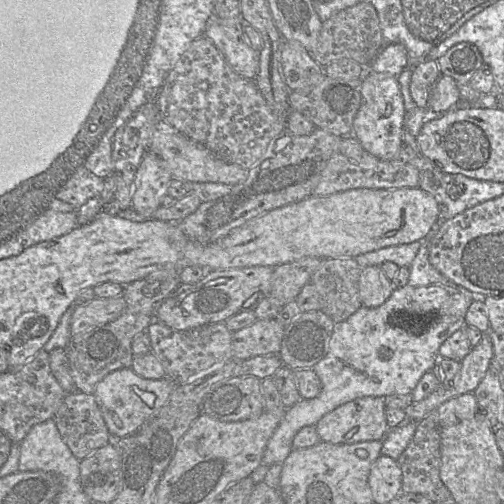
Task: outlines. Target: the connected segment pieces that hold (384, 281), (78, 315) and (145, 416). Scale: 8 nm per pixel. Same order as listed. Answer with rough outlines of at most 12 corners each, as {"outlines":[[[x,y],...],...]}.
{"outlines":[[[380,266],[361,269],[363,306],[378,307],[394,289]],[[122,295],[74,306],[71,337],[114,321]],[[131,367],[107,374],[93,396],[112,439],[131,436],[176,384]]]}

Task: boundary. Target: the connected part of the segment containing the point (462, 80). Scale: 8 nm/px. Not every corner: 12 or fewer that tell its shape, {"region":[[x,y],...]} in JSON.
{"region":[[468,42],[436,62],[441,75],[467,84],[485,64]]}

